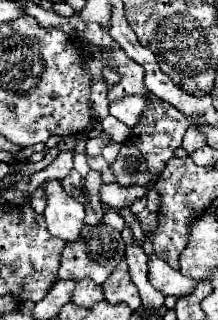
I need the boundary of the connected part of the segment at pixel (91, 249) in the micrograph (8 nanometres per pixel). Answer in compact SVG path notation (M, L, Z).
M98 223L98 225L84 225L80 231L80 239L76 243L68 243L62 253L60 269L58 269L58 279L72 279L72 281L82 281L84 277L90 277L98 285L102 285L114 267L124 259L124 241L120 237L120 231Z

